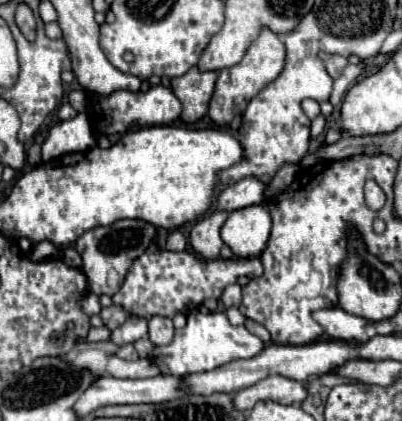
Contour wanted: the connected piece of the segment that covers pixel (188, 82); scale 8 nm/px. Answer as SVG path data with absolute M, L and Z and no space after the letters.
M192 67L182 77L172 79L172 91L182 101L182 121L194 123L204 117L208 111L210 97L214 93L216 85L216 71L200 71L198 67Z

